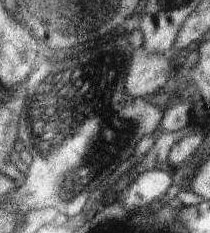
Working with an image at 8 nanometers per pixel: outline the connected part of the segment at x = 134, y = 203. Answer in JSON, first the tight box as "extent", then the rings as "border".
{"extent":[118,166,173,212],"border":[[[167,166],[153,167],[141,172],[122,191],[118,199],[129,211],[135,212],[149,208],[154,202],[161,200],[169,187],[173,185],[171,172]]]}

